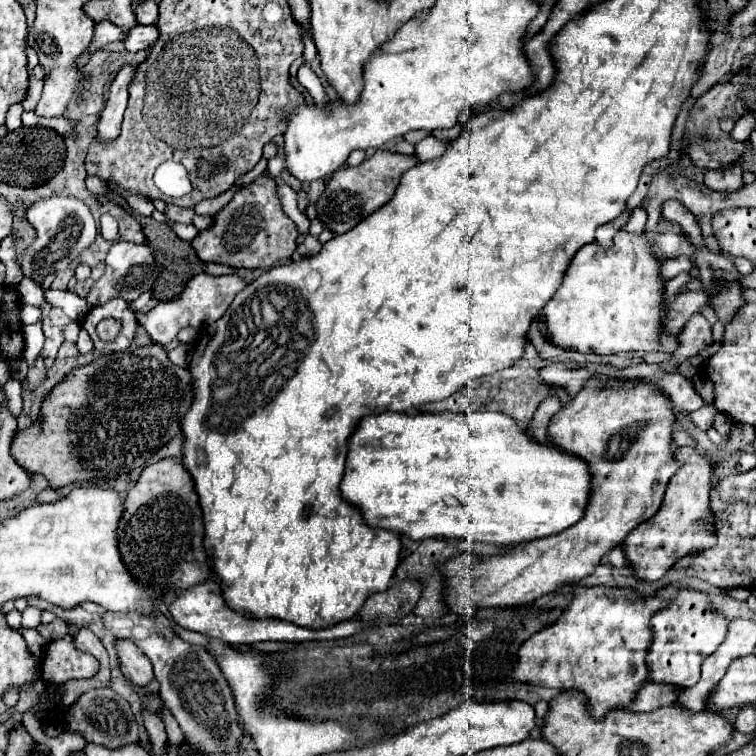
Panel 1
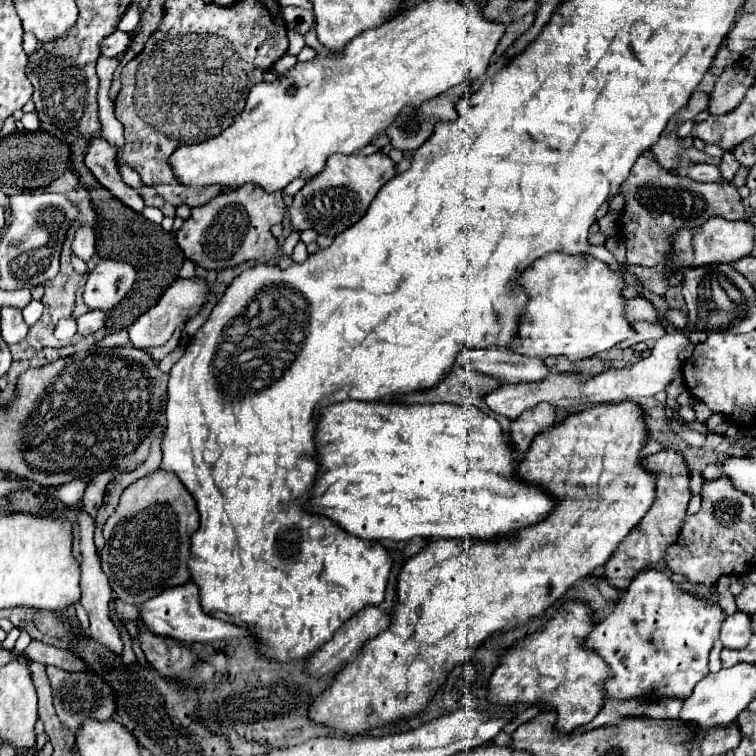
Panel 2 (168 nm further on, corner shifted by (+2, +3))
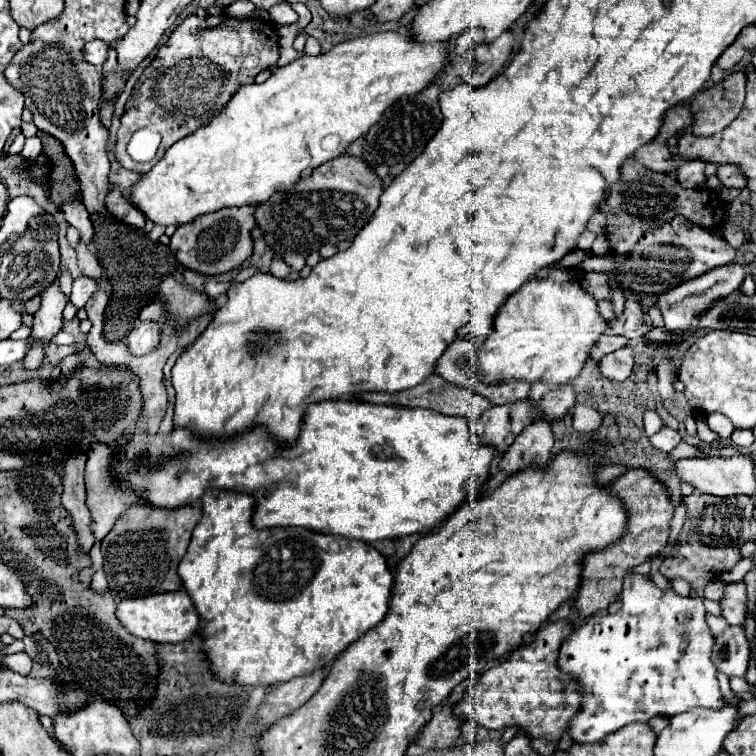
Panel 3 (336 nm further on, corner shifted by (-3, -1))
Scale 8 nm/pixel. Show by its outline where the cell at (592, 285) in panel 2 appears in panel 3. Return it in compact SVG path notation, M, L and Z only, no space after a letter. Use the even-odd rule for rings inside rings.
M554 268L544 280L530 280L516 290L498 310L494 332L472 352L472 374L484 384L522 380L558 388L570 384L588 360L590 348L608 324L600 318L596 300L582 290L574 270Z

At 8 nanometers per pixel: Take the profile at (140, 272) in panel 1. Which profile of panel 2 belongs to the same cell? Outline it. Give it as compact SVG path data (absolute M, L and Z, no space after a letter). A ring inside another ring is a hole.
M101 260L87 276L83 302L89 310L111 310L121 302L137 280L137 270L119 260Z

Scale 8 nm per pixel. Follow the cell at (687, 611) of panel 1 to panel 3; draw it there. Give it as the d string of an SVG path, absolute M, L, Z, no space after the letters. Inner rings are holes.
M628 574L620 592L622 606L616 614L590 616L586 624L574 630L560 646L558 666L574 678L582 690L578 714L568 724L568 734L576 744L594 744L630 722L648 722L654 716L672 718L692 708L720 710L724 698L718 686L718 672L710 660L714 638L706 624L706 608L698 594L678 596L674 590L662 590L648 576Z

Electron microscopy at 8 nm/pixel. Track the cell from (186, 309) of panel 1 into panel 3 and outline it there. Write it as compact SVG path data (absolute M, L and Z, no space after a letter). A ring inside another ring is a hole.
M140 322L128 334L128 352L132 356L144 356L158 346L160 340L160 324L158 322Z

